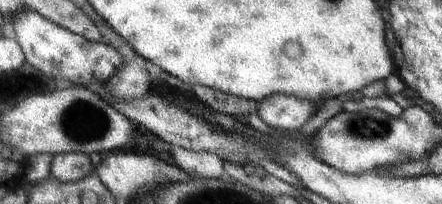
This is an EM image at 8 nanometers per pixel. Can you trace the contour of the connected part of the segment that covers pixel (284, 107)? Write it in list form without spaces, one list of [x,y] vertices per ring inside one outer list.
[[[274,95],[259,102],[258,115],[269,127],[279,130],[300,130],[319,109],[314,102],[296,96]]]

